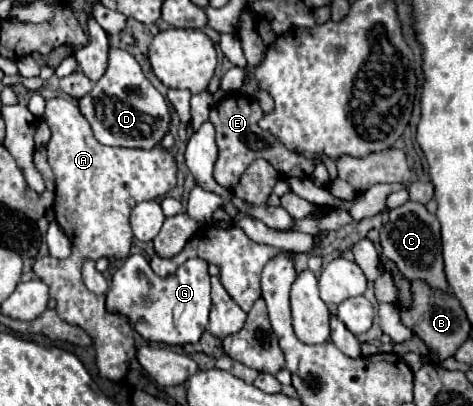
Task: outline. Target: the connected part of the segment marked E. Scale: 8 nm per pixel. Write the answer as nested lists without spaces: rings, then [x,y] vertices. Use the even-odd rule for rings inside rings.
[[[228,93],[222,101],[218,101],[210,111],[210,121],[216,127],[216,145],[218,145],[218,161],[214,165],[214,181],[228,191],[234,191],[242,173],[254,159],[266,159],[282,177],[312,177],[316,163],[300,153],[288,151],[274,135],[260,129],[258,121],[262,119],[262,109],[256,99],[246,97],[242,93]]]

